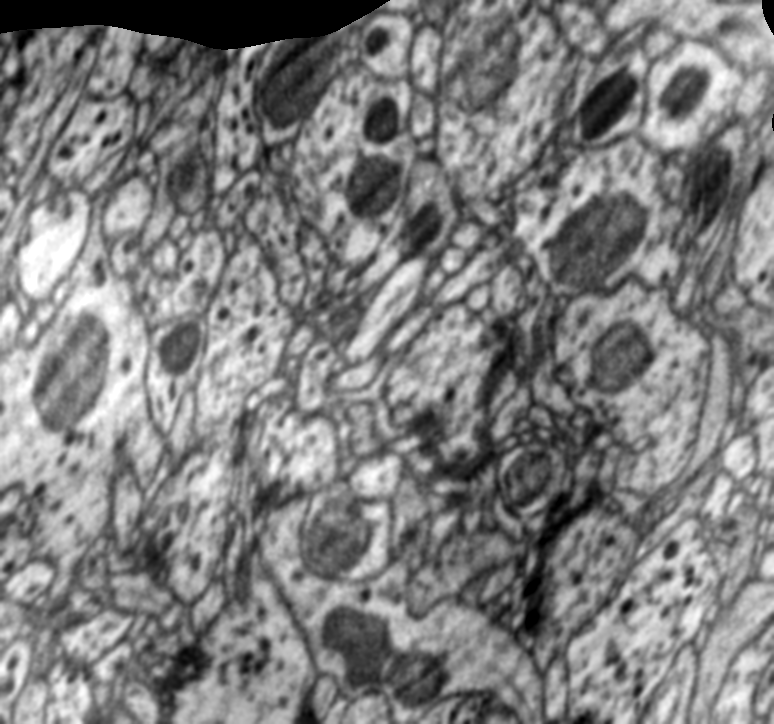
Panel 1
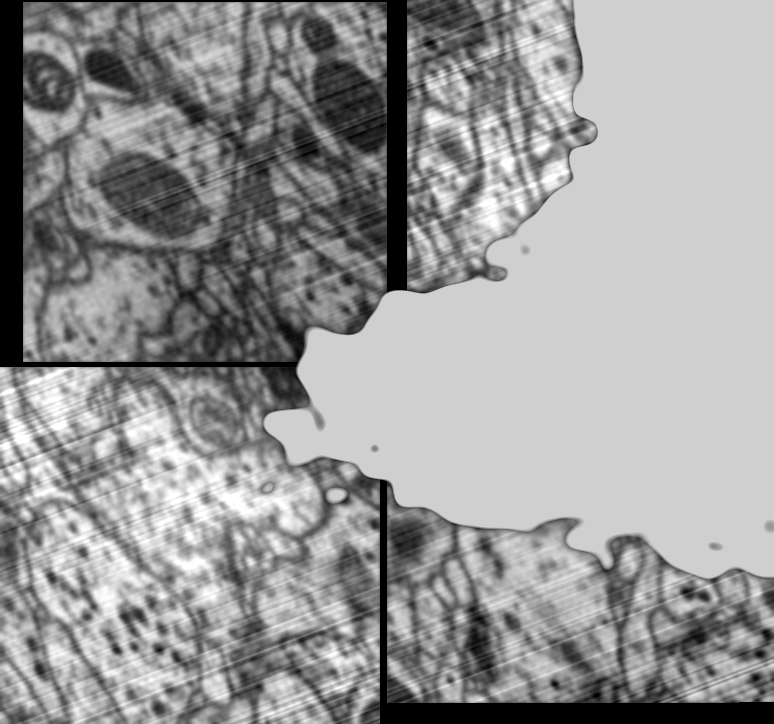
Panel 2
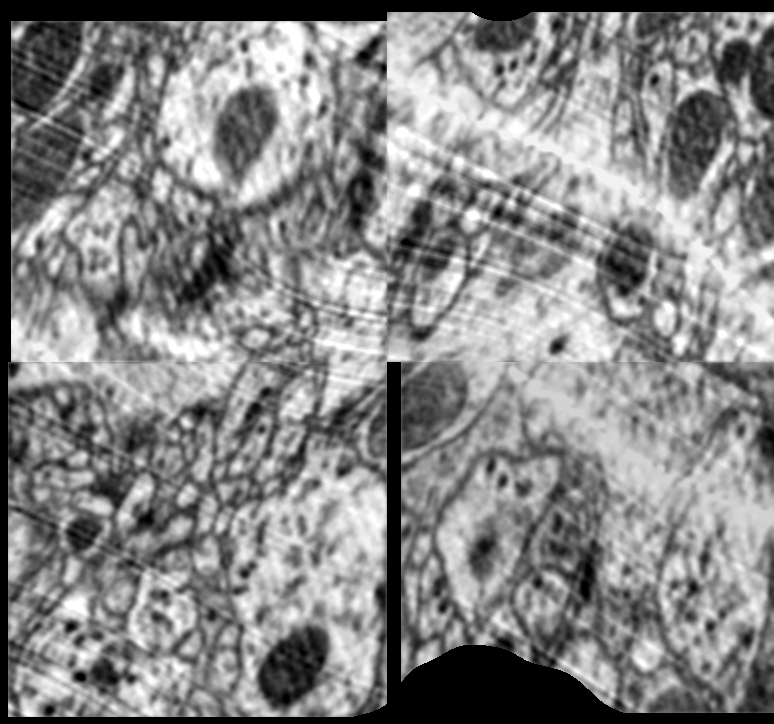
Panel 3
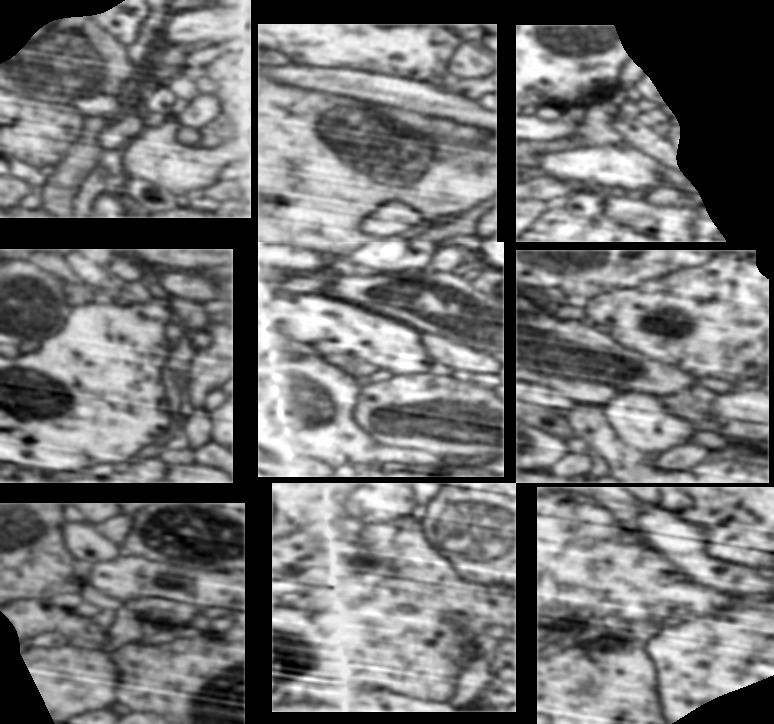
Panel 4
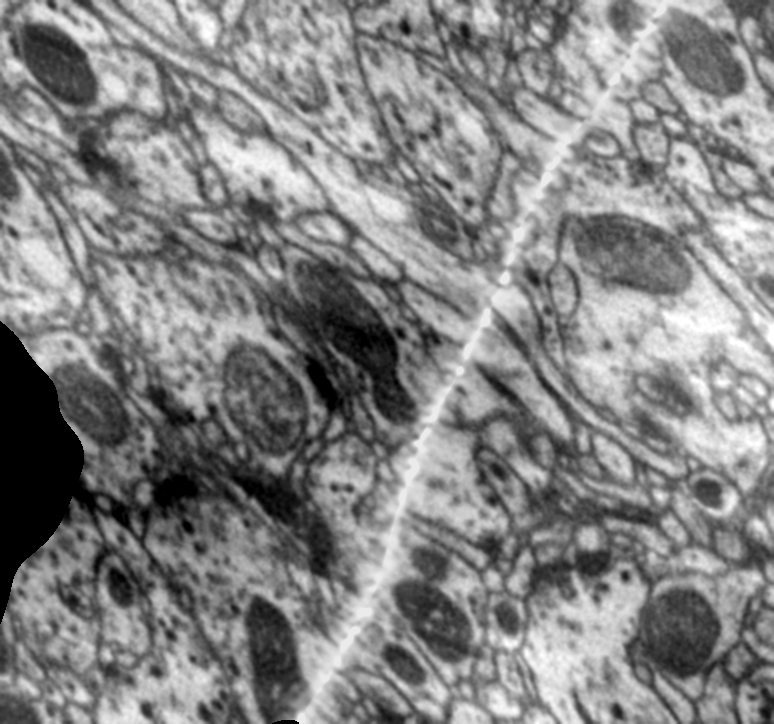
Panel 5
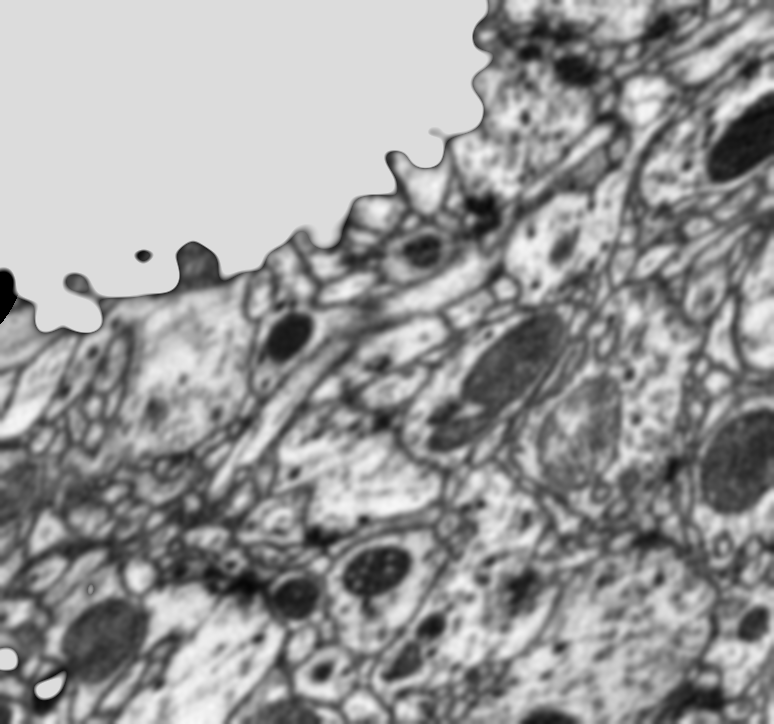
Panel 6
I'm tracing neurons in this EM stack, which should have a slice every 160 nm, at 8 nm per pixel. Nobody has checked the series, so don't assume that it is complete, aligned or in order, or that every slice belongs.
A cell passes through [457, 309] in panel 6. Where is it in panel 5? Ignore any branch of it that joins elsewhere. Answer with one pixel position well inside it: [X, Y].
[376, 262]

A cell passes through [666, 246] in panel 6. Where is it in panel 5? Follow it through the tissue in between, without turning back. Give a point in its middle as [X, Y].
[211, 226]

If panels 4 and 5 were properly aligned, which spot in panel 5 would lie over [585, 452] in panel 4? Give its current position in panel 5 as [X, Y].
[280, 240]

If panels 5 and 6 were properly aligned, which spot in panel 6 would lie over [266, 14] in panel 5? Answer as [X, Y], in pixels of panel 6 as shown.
[542, 68]

